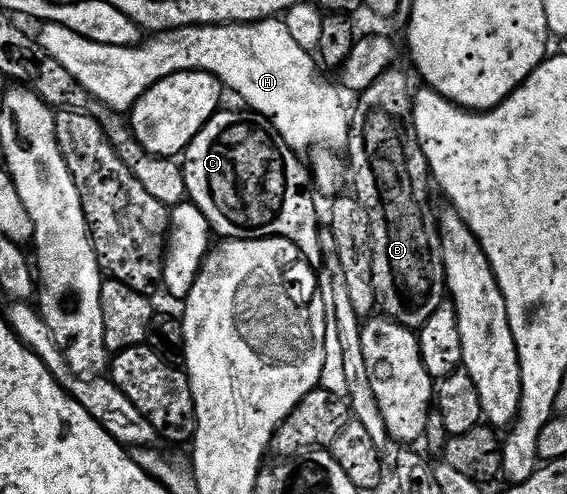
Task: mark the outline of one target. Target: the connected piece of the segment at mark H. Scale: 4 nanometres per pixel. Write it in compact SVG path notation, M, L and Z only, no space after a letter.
M267 17L264 21L248 21L244 25L187 25L181 29L157 32L149 36L152 37L149 41L147 38L130 47L110 47L106 43L94 43L90 39L82 39L82 35L74 35L70 27L61 25L44 23L39 28L38 40L41 47L67 71L73 81L78 82L95 100L110 109L131 110L142 94L154 87L154 83L175 73L206 71L224 82L231 92L233 89L248 104L245 106L251 112L259 113L270 121L280 132L282 139L286 139L288 146L294 150L311 150L316 146L336 147L334 145L348 140L350 109L349 106L344 106L344 101L340 98L341 90L336 90L326 78L320 77L316 70L317 58L309 50L298 47L282 19Z

